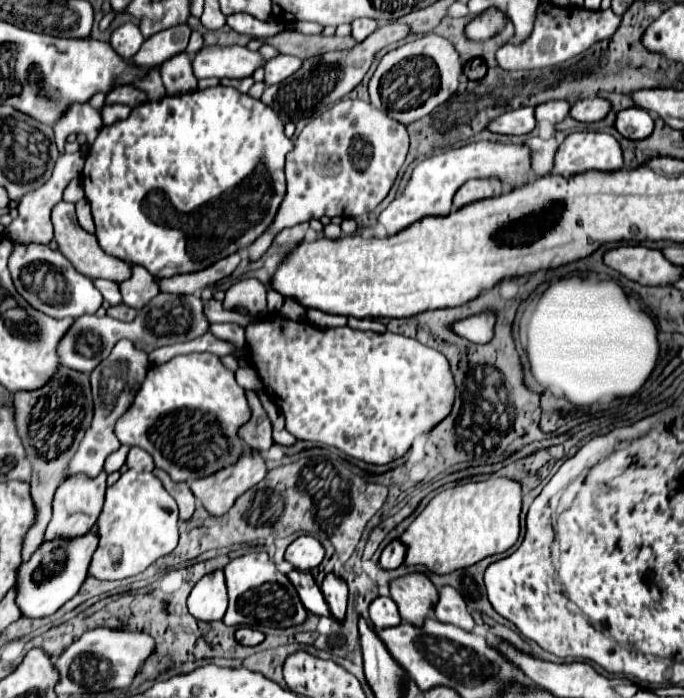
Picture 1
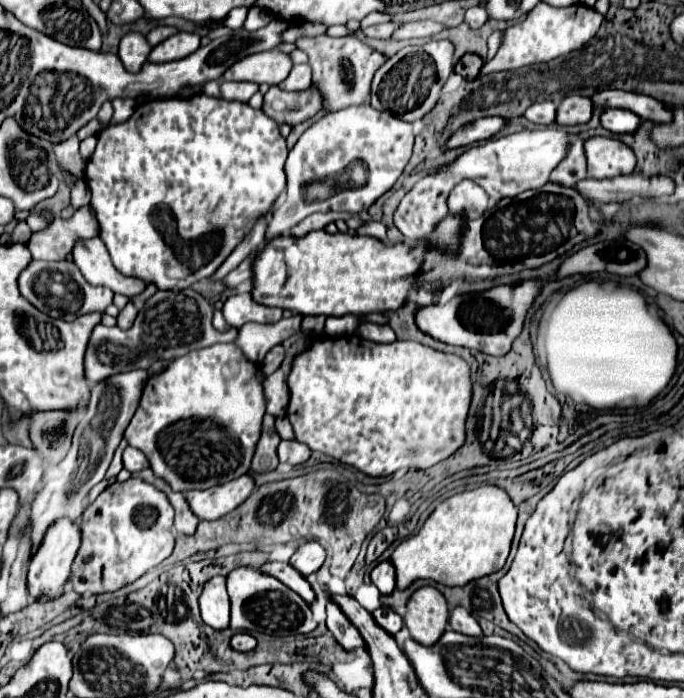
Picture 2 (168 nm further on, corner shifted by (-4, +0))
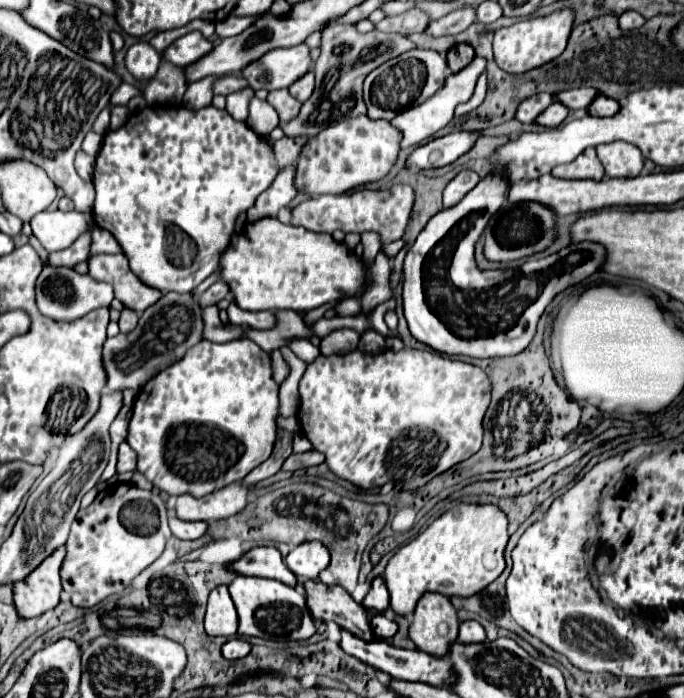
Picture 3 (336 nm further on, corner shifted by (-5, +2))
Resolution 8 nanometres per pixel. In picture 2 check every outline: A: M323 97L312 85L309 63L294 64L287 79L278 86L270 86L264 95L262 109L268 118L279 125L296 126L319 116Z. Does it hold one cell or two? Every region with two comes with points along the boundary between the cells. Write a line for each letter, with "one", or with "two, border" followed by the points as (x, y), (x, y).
A: two, border (277, 86), (286, 91), (304, 90), (311, 86)

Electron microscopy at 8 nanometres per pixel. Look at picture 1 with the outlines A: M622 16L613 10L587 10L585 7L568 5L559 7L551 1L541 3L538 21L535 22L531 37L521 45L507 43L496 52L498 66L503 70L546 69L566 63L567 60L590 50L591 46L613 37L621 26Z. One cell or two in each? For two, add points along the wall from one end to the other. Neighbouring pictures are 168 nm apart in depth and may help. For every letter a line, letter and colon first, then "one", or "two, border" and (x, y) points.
A: one

